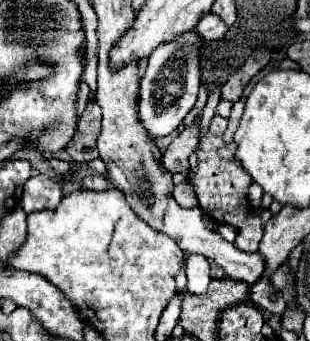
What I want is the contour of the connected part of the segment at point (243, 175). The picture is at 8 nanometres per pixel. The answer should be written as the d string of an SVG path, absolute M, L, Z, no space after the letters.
M215 115L207 135L201 141L201 149L197 151L197 171L195 171L195 181L193 181L195 195L199 199L201 211L209 219L217 223L227 223L237 229L237 239L235 239L237 249L255 253L263 237L263 223L261 223L261 213L257 209L253 211L247 199L247 189L253 183L253 179L235 159L235 143L227 145L223 141L225 129L227 129L227 119Z

